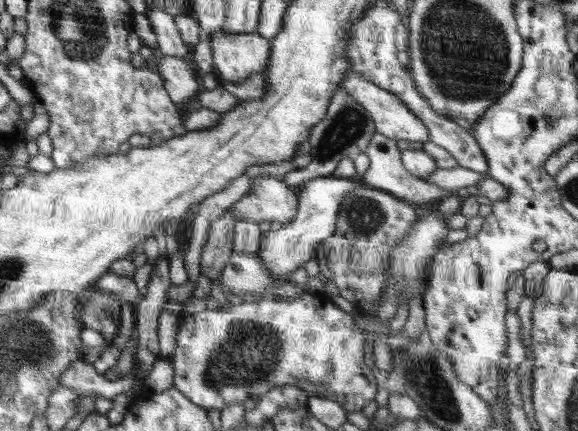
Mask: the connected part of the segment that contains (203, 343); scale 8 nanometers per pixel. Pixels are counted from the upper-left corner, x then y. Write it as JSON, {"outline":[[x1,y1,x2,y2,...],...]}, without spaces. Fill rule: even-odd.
{"outline":[[307,289,295,298,280,297,278,301,275,301,272,296,267,295,263,296,263,299,256,303,222,304,222,306,219,306,219,309,215,309,214,311,206,310,181,317,179,330,175,334,175,353,169,358,175,370,173,386,186,396,192,404,205,409,216,408,219,411,228,404,245,402,246,399,250,399,252,396,259,396,260,400,263,394,266,394,266,392,273,388,294,385,307,392,308,396,326,397,334,400,334,402,338,402,338,404,344,407,347,413,358,412,362,411,364,406,368,406,372,400,375,400,374,396,377,394,374,371,364,363,364,341,365,336,362,335,362,330,355,324,354,313,342,311,329,296,327,298,320,298,319,294,312,293]]}

